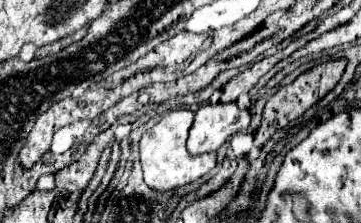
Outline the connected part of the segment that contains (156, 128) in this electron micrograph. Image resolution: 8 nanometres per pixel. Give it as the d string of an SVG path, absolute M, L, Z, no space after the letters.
M175 109L167 113L157 125L153 125L139 141L141 151L141 165L143 165L143 179L155 191L171 191L183 185L189 185L209 173L217 163L217 153L209 151L203 155L193 155L187 151L185 141L189 135L189 127L193 125L195 113L191 109Z

